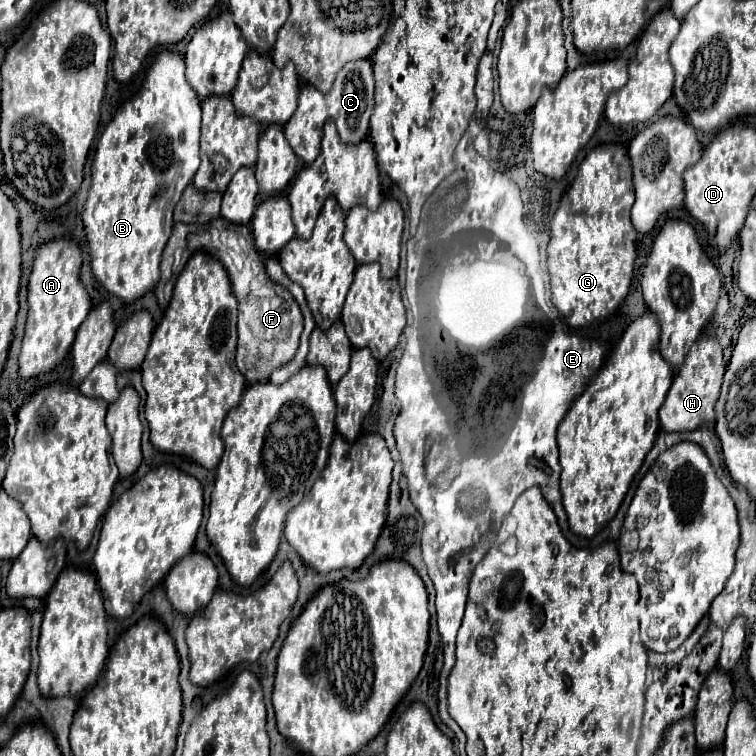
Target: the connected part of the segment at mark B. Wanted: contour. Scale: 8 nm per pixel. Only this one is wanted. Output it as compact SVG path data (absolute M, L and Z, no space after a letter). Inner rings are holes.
M161 51L147 67L139 91L115 109L113 119L107 123L97 141L83 223L95 279L123 301L135 301L159 281L159 263L171 237L173 209L199 167L199 129L201 99L197 99L195 89L189 87L185 77L185 61L179 53Z

